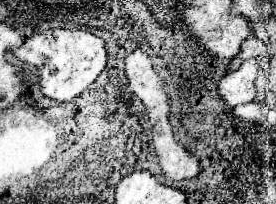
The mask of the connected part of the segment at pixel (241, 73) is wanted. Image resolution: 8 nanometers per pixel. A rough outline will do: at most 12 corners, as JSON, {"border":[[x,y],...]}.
{"border":[[247,60],[217,84],[229,108],[253,102],[257,60]]}

